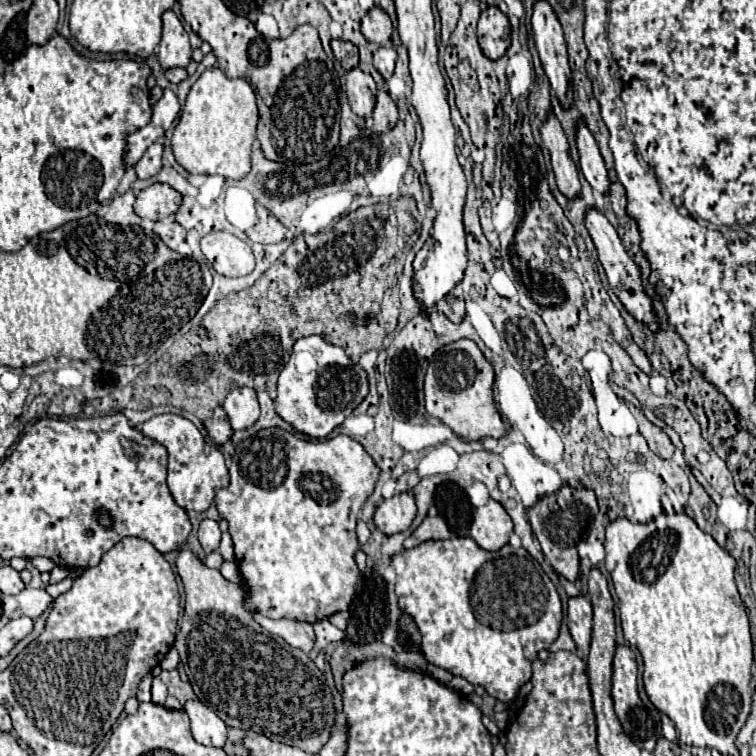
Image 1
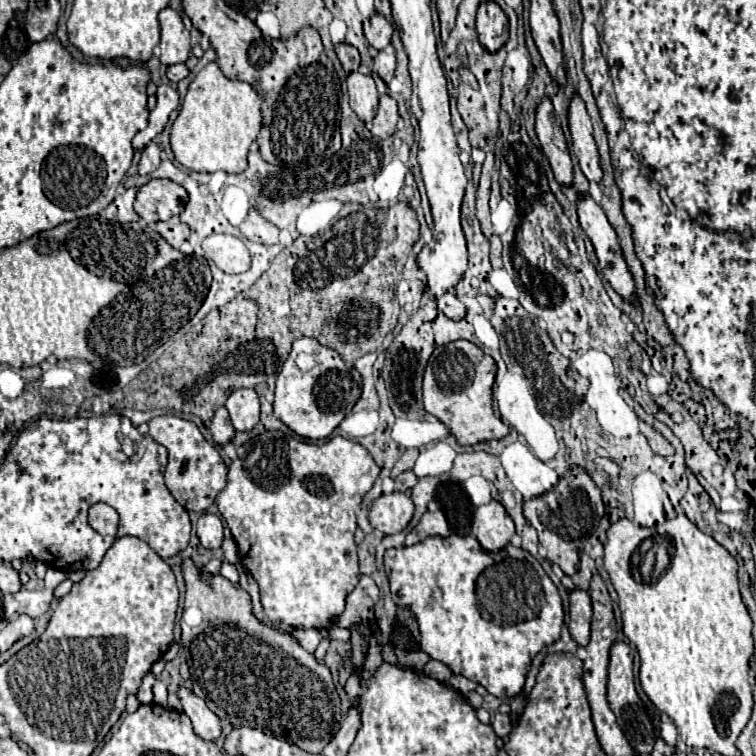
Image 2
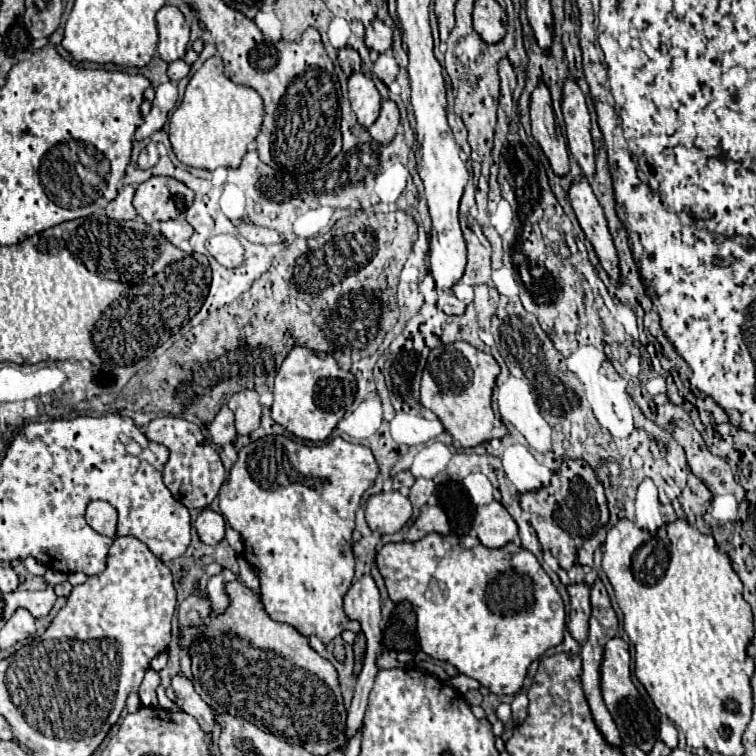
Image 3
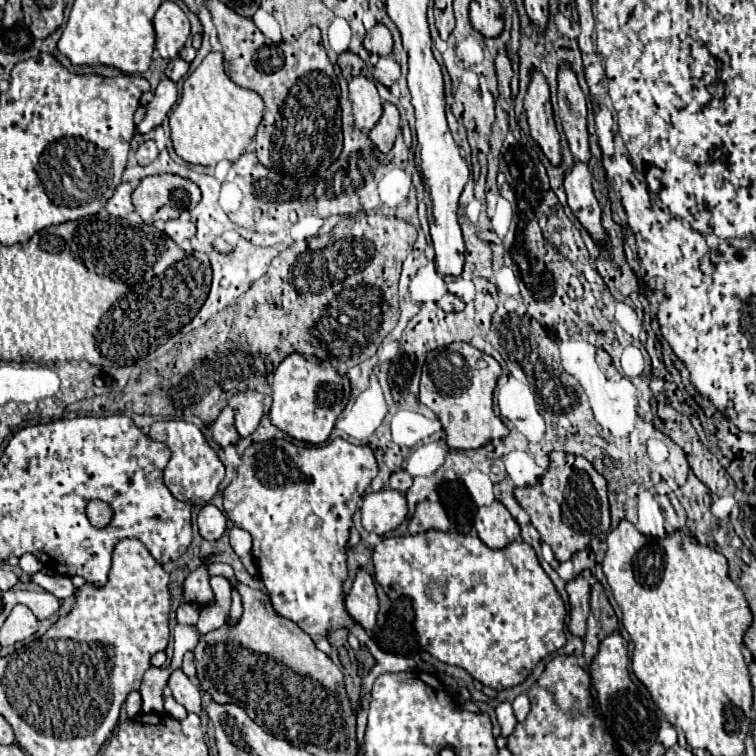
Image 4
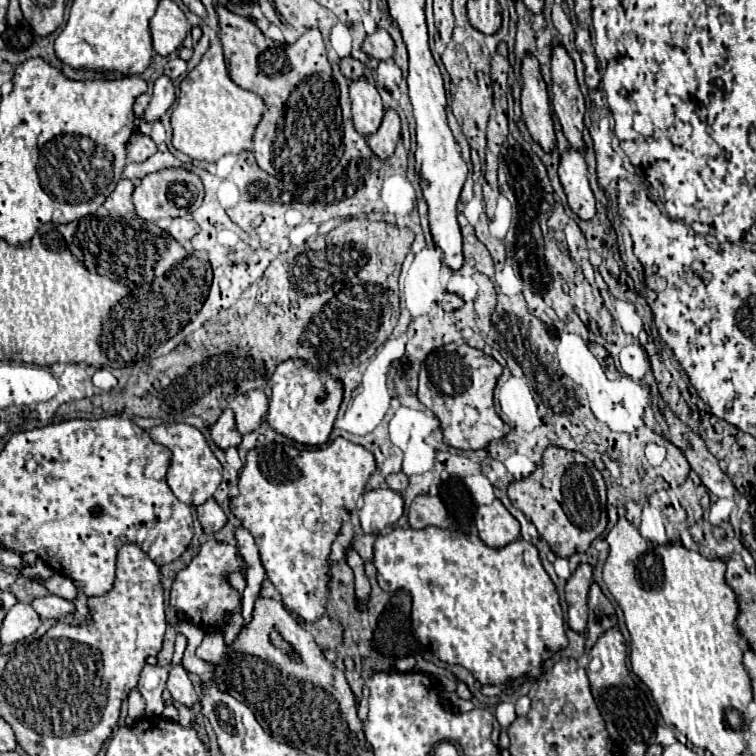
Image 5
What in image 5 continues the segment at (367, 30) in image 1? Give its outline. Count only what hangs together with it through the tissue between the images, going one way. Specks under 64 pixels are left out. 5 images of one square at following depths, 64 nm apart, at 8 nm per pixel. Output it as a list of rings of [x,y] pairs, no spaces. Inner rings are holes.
[[[378,28],[374,34],[366,36],[362,50],[376,60],[388,60],[394,52],[394,40],[390,38],[390,34],[384,28]]]

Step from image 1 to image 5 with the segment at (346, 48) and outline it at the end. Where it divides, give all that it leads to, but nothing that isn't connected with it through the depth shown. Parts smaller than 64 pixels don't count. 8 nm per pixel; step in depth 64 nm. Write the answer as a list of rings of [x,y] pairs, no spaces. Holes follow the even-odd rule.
[[[346,56],[346,58],[340,60],[340,70],[342,70],[342,74],[344,74],[346,78],[358,80],[358,78],[362,78],[362,74],[364,74],[364,64],[360,64],[360,60],[356,60],[356,58],[352,58],[352,56]]]

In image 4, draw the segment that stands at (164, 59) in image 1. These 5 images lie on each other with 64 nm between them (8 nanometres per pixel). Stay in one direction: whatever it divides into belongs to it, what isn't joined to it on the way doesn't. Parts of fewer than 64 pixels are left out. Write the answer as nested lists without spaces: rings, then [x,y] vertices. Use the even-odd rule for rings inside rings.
[[[162,2],[154,16],[156,30],[156,48],[162,58],[172,60],[184,48],[184,42],[190,36],[190,22],[186,14],[174,2]]]

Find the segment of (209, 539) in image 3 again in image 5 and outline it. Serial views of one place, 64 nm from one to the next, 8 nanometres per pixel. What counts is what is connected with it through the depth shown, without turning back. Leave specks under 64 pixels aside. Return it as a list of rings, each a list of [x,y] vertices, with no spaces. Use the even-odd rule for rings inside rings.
[[[210,498],[210,500],[206,500],[204,504],[198,506],[198,520],[202,524],[202,530],[212,536],[212,534],[220,532],[222,526],[226,524],[226,514],[216,504],[216,500]]]

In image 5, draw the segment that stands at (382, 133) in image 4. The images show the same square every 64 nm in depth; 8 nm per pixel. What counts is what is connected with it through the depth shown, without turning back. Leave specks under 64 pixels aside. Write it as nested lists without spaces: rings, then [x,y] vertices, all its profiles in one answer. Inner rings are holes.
[[[386,110],[380,128],[366,138],[368,146],[372,148],[372,152],[380,158],[388,158],[392,156],[396,142],[400,140],[400,118],[396,110]]]

